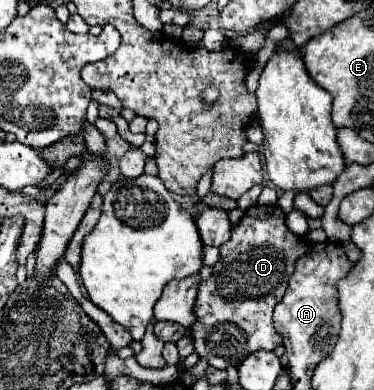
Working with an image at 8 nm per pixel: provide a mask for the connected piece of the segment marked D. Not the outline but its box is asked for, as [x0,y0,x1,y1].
[191,205,309,369]

